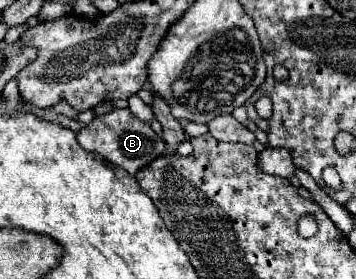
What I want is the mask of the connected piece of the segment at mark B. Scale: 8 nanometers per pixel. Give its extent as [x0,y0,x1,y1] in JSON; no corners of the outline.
[76,108,164,174]

